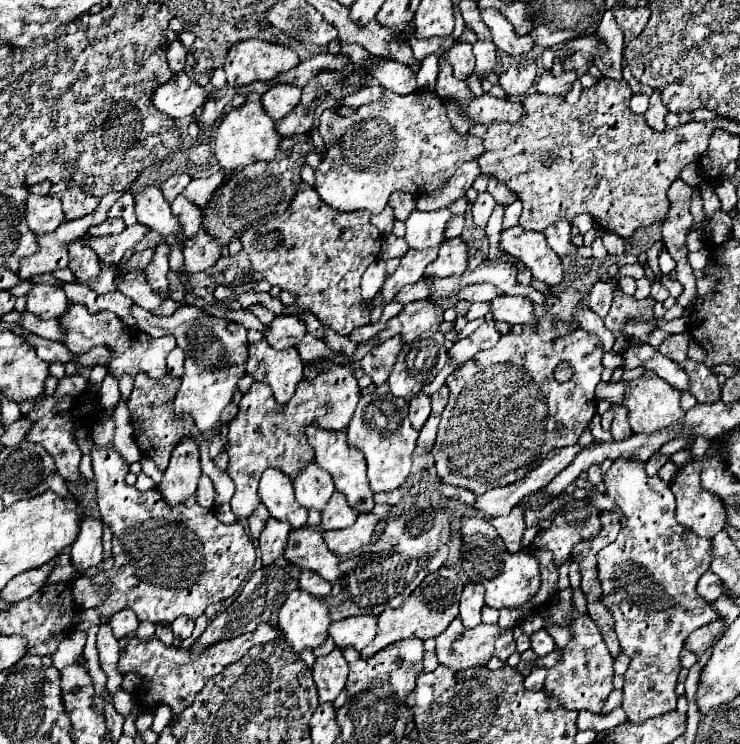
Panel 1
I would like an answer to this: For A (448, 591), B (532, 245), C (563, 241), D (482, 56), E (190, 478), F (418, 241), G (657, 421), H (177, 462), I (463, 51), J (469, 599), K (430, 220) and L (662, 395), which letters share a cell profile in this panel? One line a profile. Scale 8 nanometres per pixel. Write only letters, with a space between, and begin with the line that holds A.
A
B
C
D
E H
F K
G L
I
J

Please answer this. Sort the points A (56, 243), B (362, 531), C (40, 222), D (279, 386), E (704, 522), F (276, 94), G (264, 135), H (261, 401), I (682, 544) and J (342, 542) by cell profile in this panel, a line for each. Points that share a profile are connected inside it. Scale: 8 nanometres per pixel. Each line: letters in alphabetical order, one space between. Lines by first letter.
A
B J
C
D
E
F
G
H
I

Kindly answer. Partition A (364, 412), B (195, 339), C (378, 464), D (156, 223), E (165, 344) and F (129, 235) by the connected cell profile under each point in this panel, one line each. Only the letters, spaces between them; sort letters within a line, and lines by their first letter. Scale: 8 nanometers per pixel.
A C
B
D
E
F

